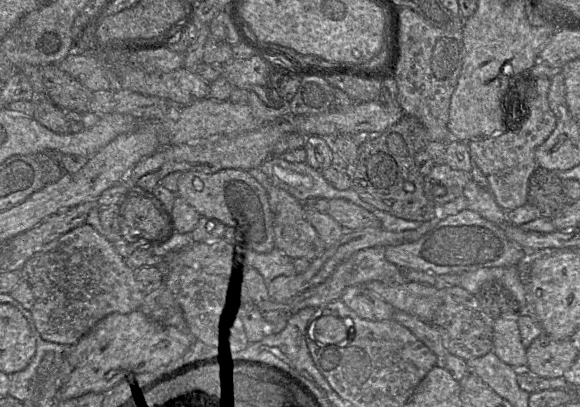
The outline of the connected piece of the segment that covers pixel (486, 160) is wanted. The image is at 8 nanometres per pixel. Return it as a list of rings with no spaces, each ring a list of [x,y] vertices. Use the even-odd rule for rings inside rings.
[[[537,61],[530,71],[519,81],[516,92],[509,88],[512,108],[520,115],[519,105],[525,109],[522,120],[513,130],[507,130],[484,139],[468,141],[467,146],[473,166],[480,169],[486,177],[489,190],[496,203],[505,211],[510,211],[527,203],[529,178],[537,167],[535,150],[553,132],[556,127],[556,117],[548,103],[548,91],[553,76],[560,72],[548,64]],[[526,84],[523,99],[520,96],[519,85]],[[514,99],[516,103],[513,105]]]

